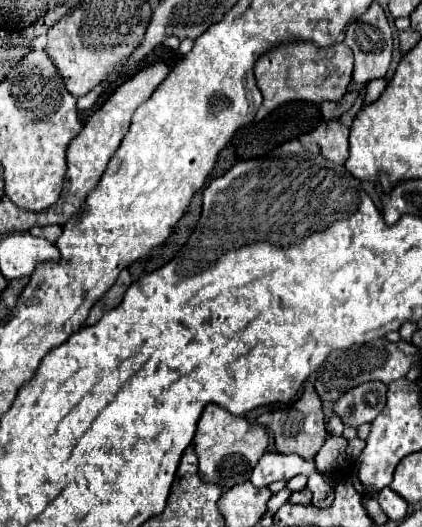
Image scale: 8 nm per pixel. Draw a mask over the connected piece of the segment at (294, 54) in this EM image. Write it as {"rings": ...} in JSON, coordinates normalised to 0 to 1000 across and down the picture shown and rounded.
{"rings":[[[694,82],[685,89],[661,89],[637,104],[623,104],[604,127],[609,161],[623,173],[623,199],[614,203],[604,230],[614,233],[647,207],[685,192],[737,192],[737,195],[803,192],[832,161],[832,135],[836,135],[836,97],[818,82],[799,82],[761,97],[751,97],[742,82]]]}

